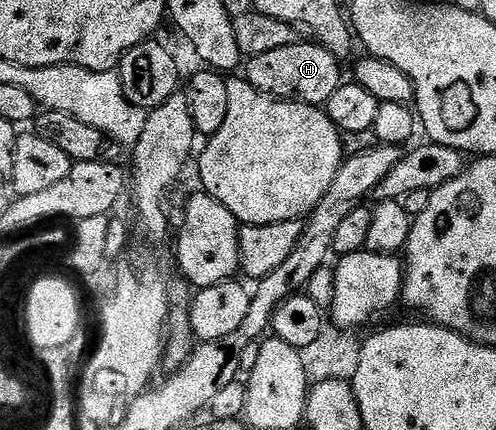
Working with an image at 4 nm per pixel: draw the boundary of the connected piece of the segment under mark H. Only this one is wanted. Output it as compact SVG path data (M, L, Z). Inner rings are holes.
M322 41L283 42L280 46L271 46L263 50L251 62L250 81L268 92L292 90L295 96L311 96L307 94L323 94L329 96L341 85L339 78L340 55L331 51L329 45Z

